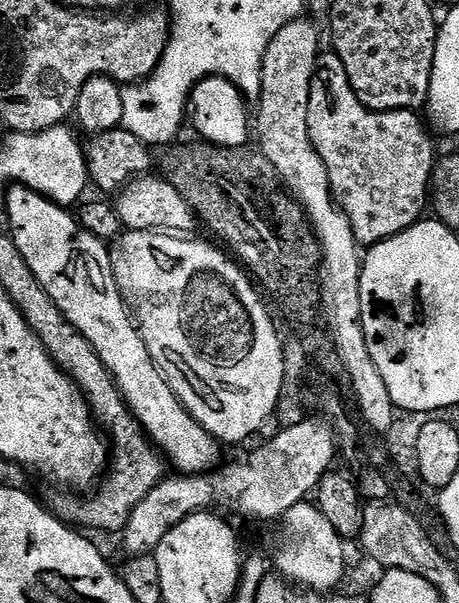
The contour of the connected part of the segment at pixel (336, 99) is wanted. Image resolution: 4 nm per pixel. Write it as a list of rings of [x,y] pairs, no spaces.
[[[322,53],[316,58],[308,106],[310,141],[326,165],[332,195],[338,206],[344,208],[357,244],[365,248],[386,241],[425,218],[424,206],[428,207],[430,203],[430,184],[438,152],[425,120],[416,115],[419,114],[415,110],[371,111],[352,91],[350,77],[346,77],[339,55]]]

